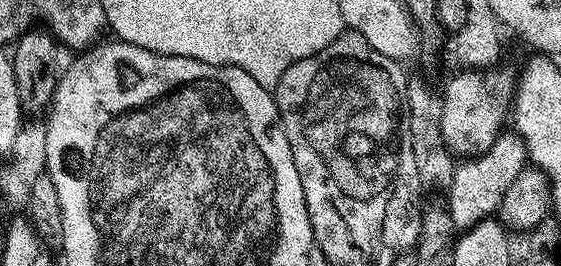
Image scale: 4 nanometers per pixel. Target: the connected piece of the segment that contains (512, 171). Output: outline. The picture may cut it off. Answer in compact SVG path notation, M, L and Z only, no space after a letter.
M502 132L486 153L469 157L461 161L464 162L461 166L459 163L453 169L447 183L446 205L457 231L463 232L469 226L495 215L499 211L502 196L506 196L506 188L510 188L510 184L514 184L514 180L526 169L529 156L524 140L516 132L508 133Z

